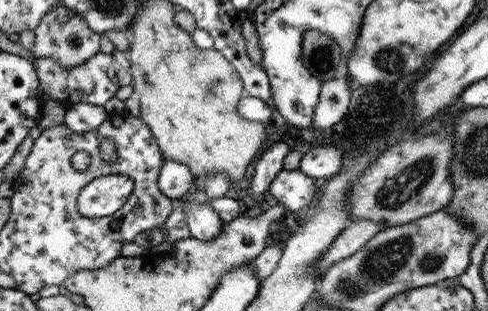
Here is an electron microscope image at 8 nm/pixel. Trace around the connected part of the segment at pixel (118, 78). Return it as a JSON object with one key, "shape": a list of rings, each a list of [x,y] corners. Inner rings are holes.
{"shape":[[[115,49],[110,54],[98,52],[80,66],[74,66],[70,70],[64,70],[58,60],[54,58],[36,59],[37,74],[40,86],[44,86],[44,94],[67,110],[73,104],[84,102],[95,106],[103,106],[110,98],[116,96],[121,86],[128,86],[132,82],[130,60],[127,52]]]}

